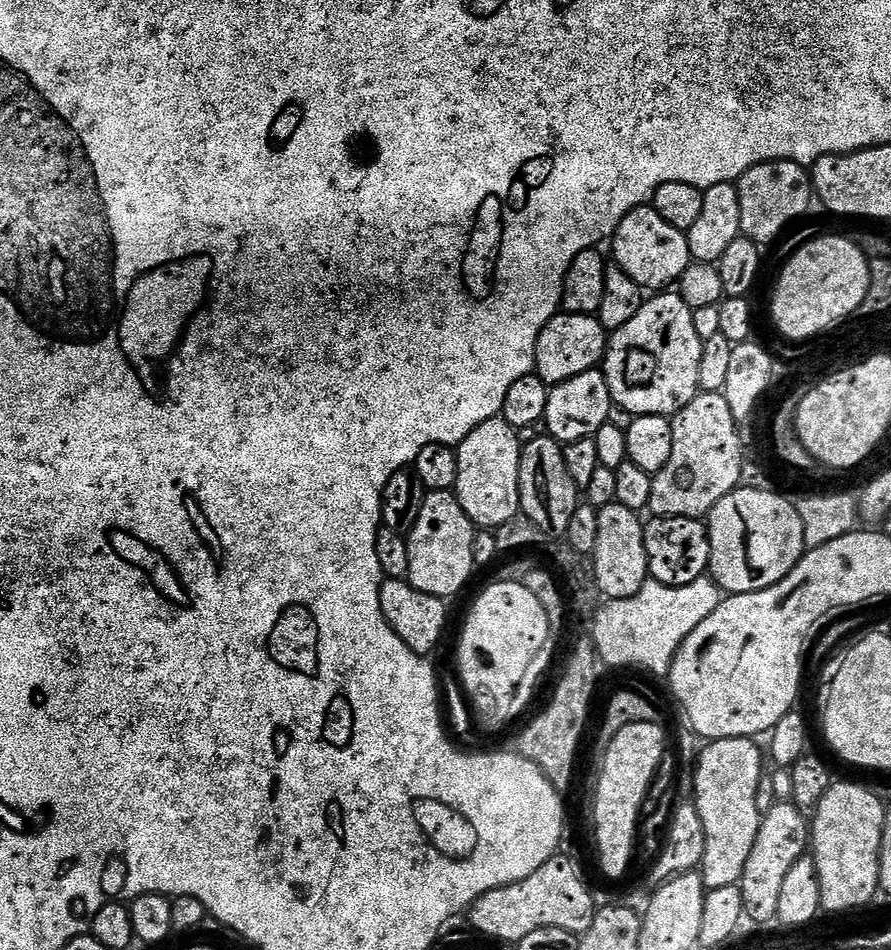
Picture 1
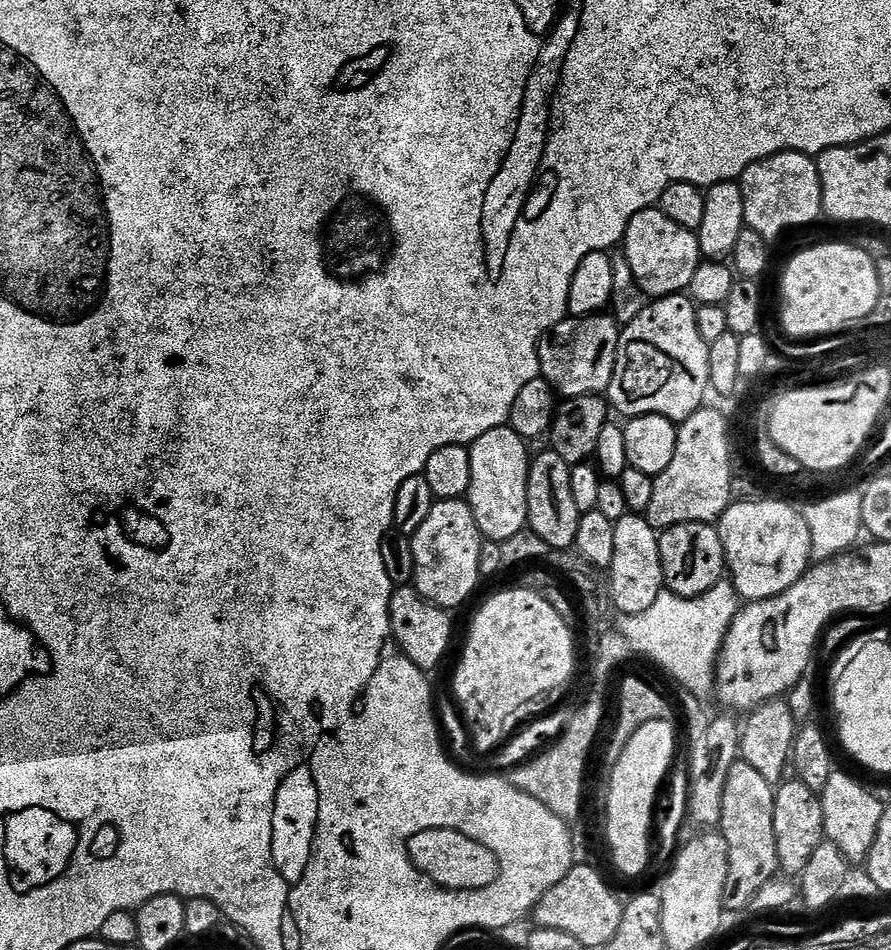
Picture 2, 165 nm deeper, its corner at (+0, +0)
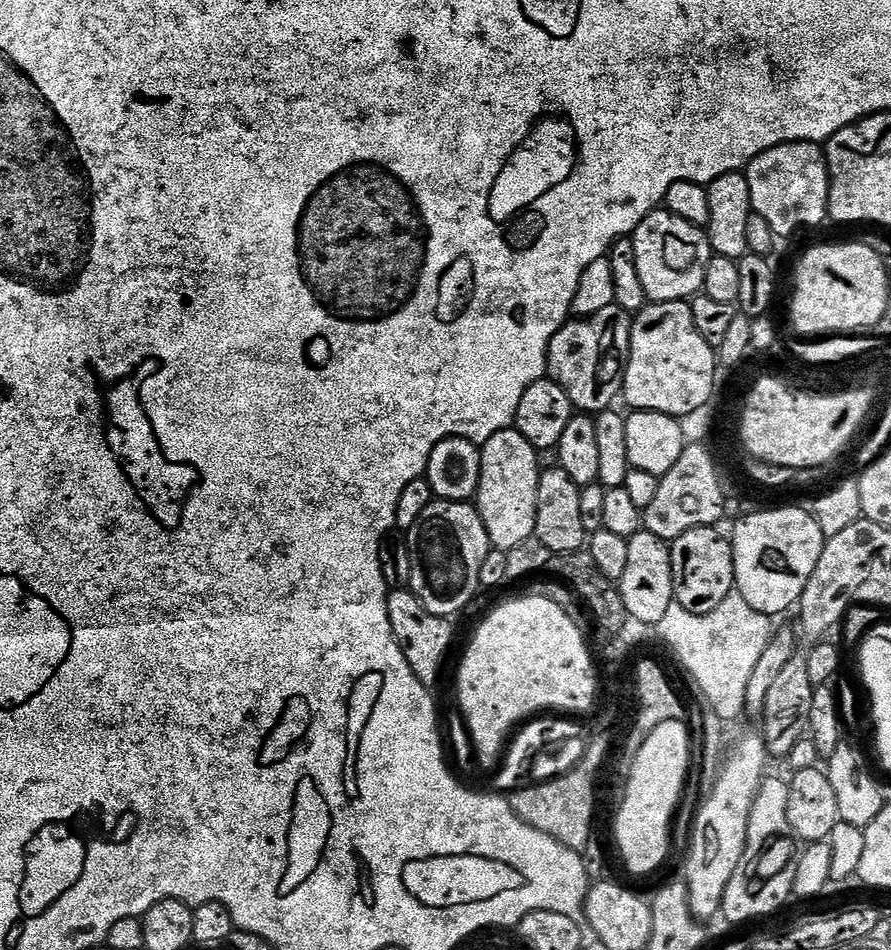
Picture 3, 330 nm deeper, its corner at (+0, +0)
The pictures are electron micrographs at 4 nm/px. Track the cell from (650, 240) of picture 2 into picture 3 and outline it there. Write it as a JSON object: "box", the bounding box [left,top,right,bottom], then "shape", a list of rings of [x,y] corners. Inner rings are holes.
{"box":[630,210,714,301],"shape":[[[657,210],[638,225],[630,239],[634,246],[634,262],[638,262],[638,278],[642,278],[642,286],[646,286],[649,301],[688,300],[703,289],[706,266],[714,255],[705,229],[696,228],[686,222],[686,218],[678,218],[667,210]]]}

